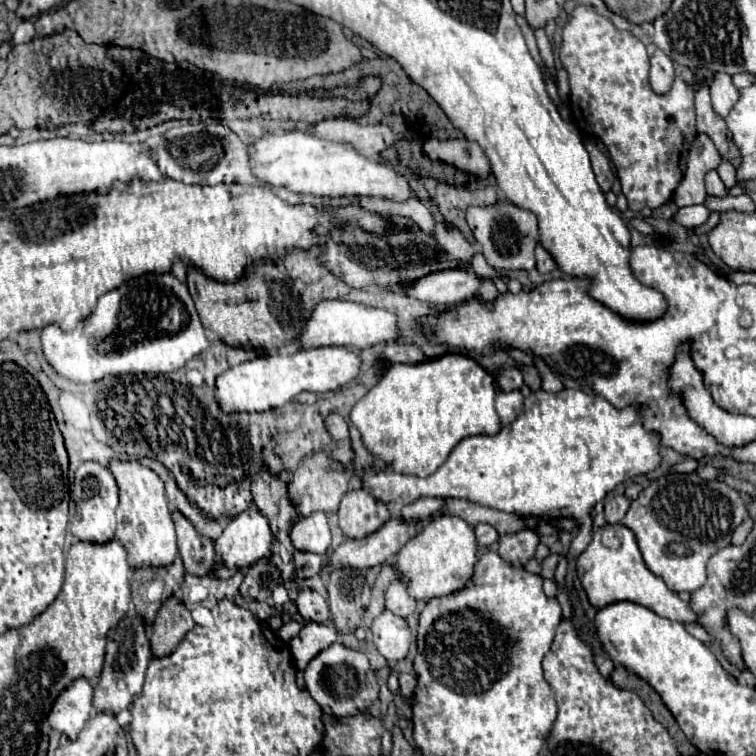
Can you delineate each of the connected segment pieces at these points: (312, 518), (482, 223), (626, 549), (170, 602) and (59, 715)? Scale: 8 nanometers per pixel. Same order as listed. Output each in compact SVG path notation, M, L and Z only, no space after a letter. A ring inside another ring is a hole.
M312 512L310 516L298 516L290 530L292 546L302 552L324 554L330 546L330 528L324 512Z
M498 200L492 206L468 206L468 226L486 258L496 270L532 270L536 268L534 248L538 244L538 222L528 210L518 208L508 200Z
M606 524L598 528L592 536L592 542L588 548L578 556L578 578L588 594L590 604L600 610L608 604L616 602L634 602L644 608L650 608L658 616L664 616L668 620L676 620L680 624L694 624L698 622L698 614L690 608L688 602L680 600L680 596L664 584L664 580L648 570L648 566L642 560L642 554L638 550L636 538L632 530L628 530L622 524Z
M170 596L156 616L154 624L150 626L150 644L154 656L170 654L178 642L184 638L188 630L192 630L196 622L190 616L190 610L176 598Z
M76 678L54 702L48 712L48 722L54 730L76 738L92 712L92 684L86 678Z

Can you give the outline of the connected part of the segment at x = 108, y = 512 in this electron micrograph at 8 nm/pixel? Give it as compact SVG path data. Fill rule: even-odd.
M84 462L74 474L74 504L76 504L76 514L70 524L72 534L78 540L84 542L108 542L114 538L116 530L116 506L118 506L118 486L108 470L108 466L102 466L98 462Z

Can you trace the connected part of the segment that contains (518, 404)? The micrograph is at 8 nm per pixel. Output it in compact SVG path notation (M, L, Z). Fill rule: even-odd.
M518 390L498 392L496 394L496 412L502 420L502 426L508 426L522 414L522 394Z

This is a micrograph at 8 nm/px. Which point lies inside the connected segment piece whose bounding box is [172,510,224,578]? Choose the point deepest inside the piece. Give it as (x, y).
(200, 559)

